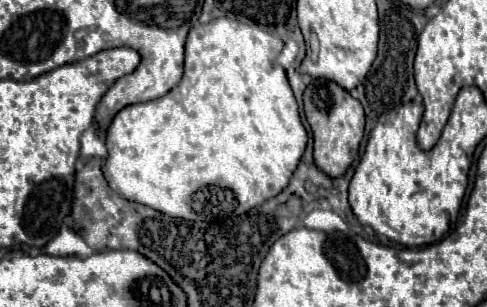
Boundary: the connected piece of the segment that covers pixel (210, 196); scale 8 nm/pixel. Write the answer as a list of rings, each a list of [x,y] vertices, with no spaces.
[[[214,18],[206,24],[194,26],[186,38],[186,64],[184,64],[180,84],[174,86],[168,94],[164,94],[158,100],[126,106],[114,116],[114,120],[106,132],[108,156],[102,166],[104,178],[108,178],[108,186],[112,186],[112,190],[116,190],[116,194],[120,194],[122,198],[128,198],[128,200],[144,204],[144,206],[152,206],[154,210],[160,210],[162,214],[172,214],[172,218],[188,218],[192,222],[200,222],[200,218],[220,218],[220,216],[228,216],[228,214],[244,214],[252,206],[260,206],[260,202],[266,202],[268,198],[274,198],[276,194],[280,194],[280,190],[284,190],[284,186],[288,186],[288,182],[306,150],[306,144],[308,144],[308,132],[306,132],[304,124],[300,122],[296,98],[292,94],[284,68],[276,60],[283,45],[281,36],[264,32],[264,28],[253,20],[240,22],[240,20],[230,20],[230,18]]]

